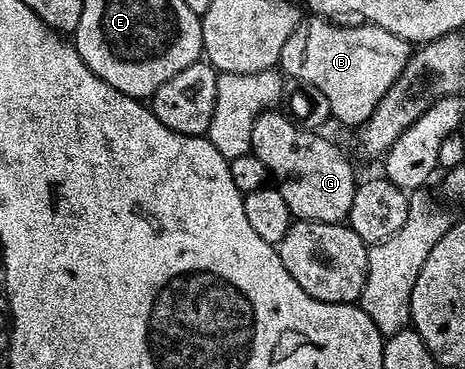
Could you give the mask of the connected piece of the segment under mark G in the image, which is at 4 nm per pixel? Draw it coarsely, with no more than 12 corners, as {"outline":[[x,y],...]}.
{"outline":[[283,110],[254,121],[293,220],[344,223],[358,182],[324,133]]}

